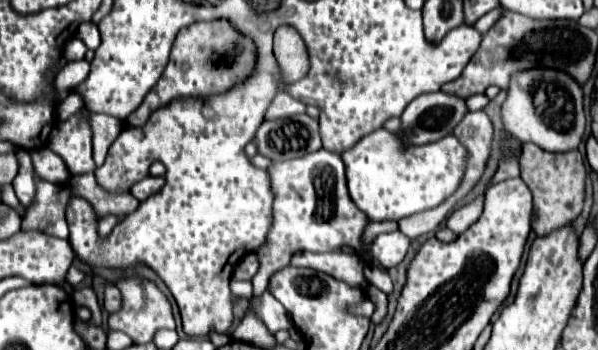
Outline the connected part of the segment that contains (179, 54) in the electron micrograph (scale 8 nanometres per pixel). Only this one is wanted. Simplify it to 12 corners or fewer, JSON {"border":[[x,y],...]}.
{"border":[[225,20],[183,28],[155,90],[125,120],[253,74],[255,44]]}

